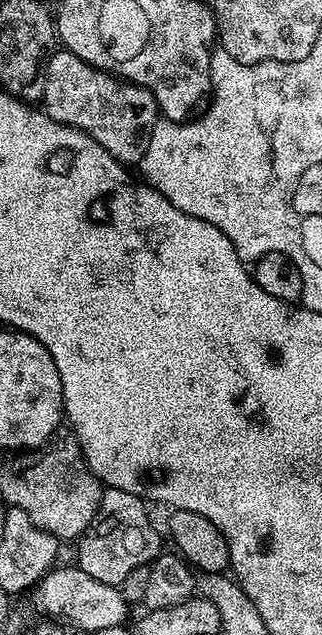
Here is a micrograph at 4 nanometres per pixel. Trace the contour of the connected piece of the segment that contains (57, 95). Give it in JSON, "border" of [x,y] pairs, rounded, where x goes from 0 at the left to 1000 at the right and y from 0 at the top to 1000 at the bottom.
{"border":[[[165,79],[137,102],[130,173],[174,194],[292,216],[370,257],[432,258],[460,233],[472,200],[491,191],[478,153],[450,137],[301,112],[217,79],[183,79]]]}

